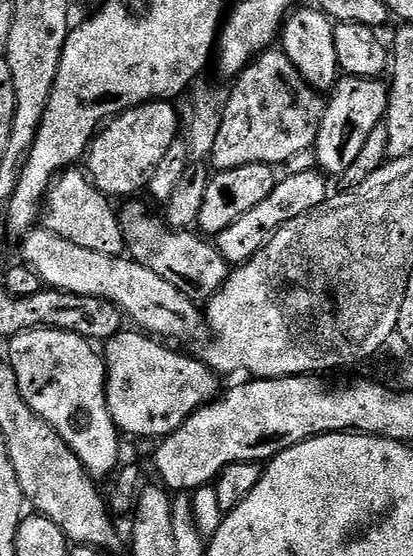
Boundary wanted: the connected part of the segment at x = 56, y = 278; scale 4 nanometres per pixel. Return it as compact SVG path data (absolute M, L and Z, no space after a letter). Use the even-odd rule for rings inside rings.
M35 227L21 238L21 260L35 269L43 286L78 295L108 299L122 308L123 314L135 321L139 330L158 339L190 337L204 325L204 317L193 297L184 295L156 271L148 271L140 262L126 255L109 257L100 251L76 247L68 239ZM198 308L198 309L197 309Z

